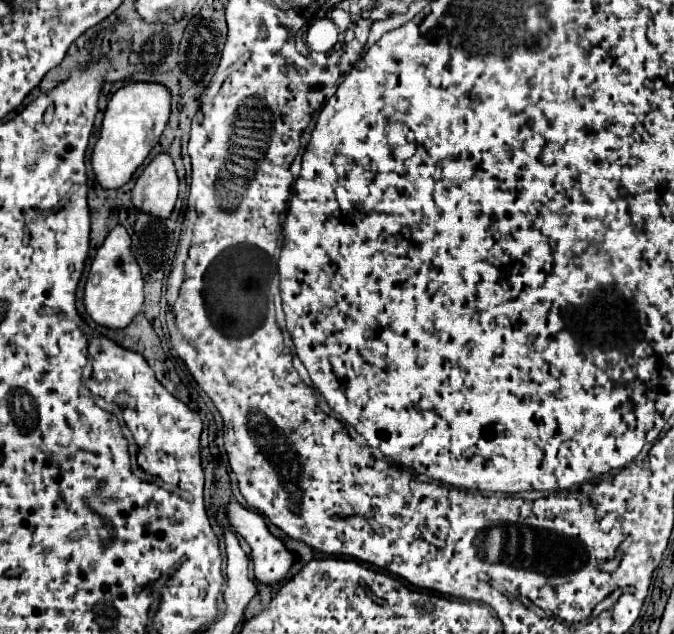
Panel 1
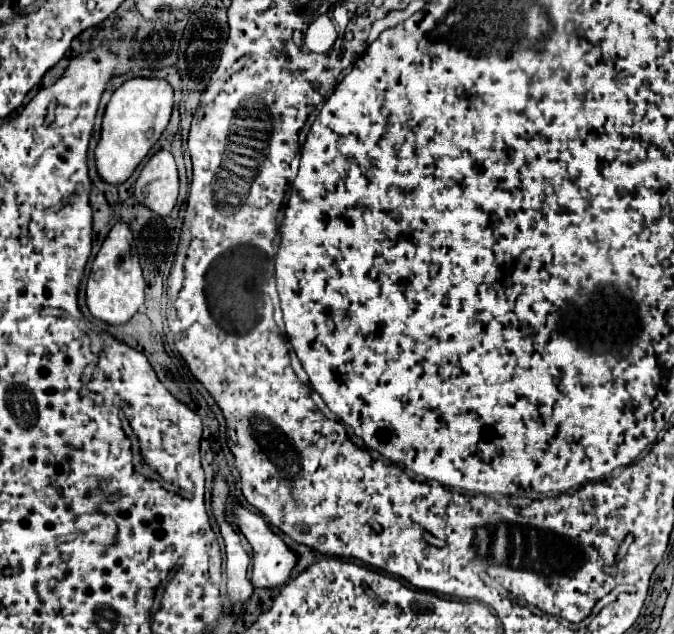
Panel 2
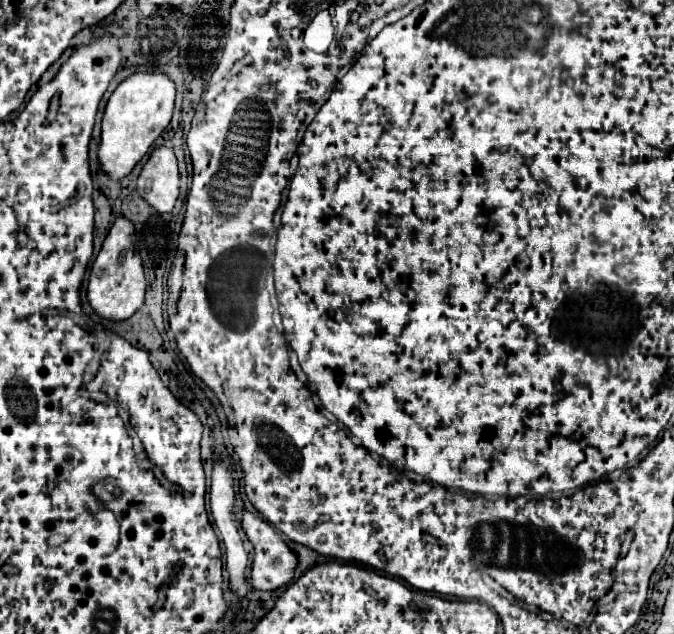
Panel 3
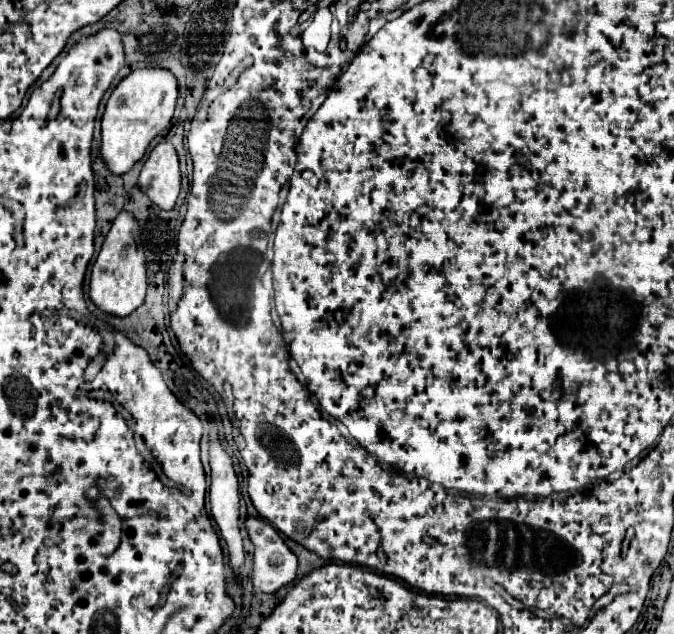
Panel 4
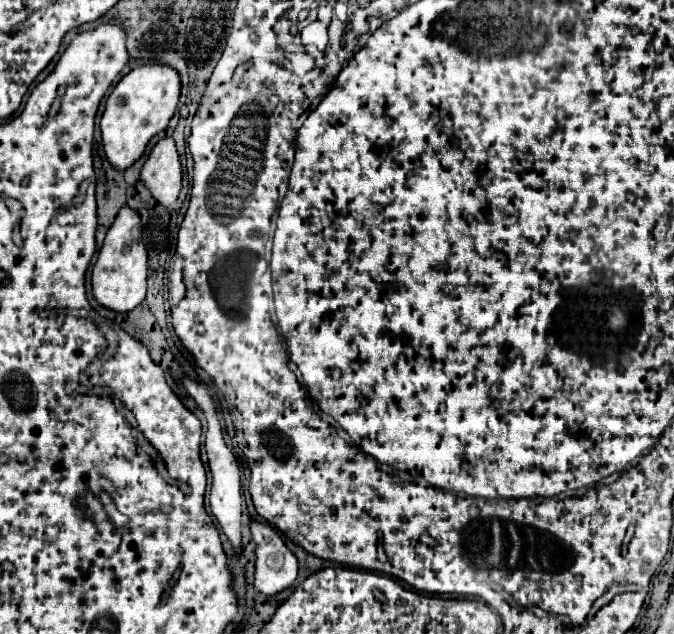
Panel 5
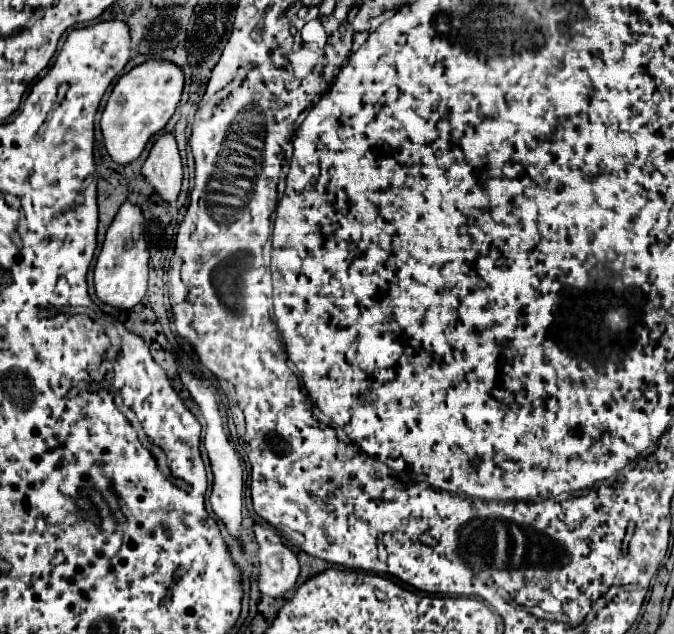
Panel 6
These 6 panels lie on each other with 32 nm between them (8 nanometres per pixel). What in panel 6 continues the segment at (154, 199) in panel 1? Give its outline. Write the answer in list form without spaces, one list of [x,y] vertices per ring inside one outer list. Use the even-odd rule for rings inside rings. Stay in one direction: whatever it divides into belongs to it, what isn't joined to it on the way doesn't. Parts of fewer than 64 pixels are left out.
[[[164,134],[154,142],[142,166],[142,176],[166,204],[176,202],[182,186],[182,160],[172,134]]]

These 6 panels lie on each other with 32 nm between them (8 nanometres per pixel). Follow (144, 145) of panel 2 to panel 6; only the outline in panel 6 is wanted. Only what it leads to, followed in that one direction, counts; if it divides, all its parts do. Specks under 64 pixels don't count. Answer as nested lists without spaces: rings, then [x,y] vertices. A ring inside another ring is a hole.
[[[148,60],[132,68],[116,82],[100,120],[106,152],[116,164],[126,166],[144,152],[148,140],[154,134],[158,134],[172,118],[182,98],[182,88],[184,88],[182,70],[176,64],[164,60]]]

